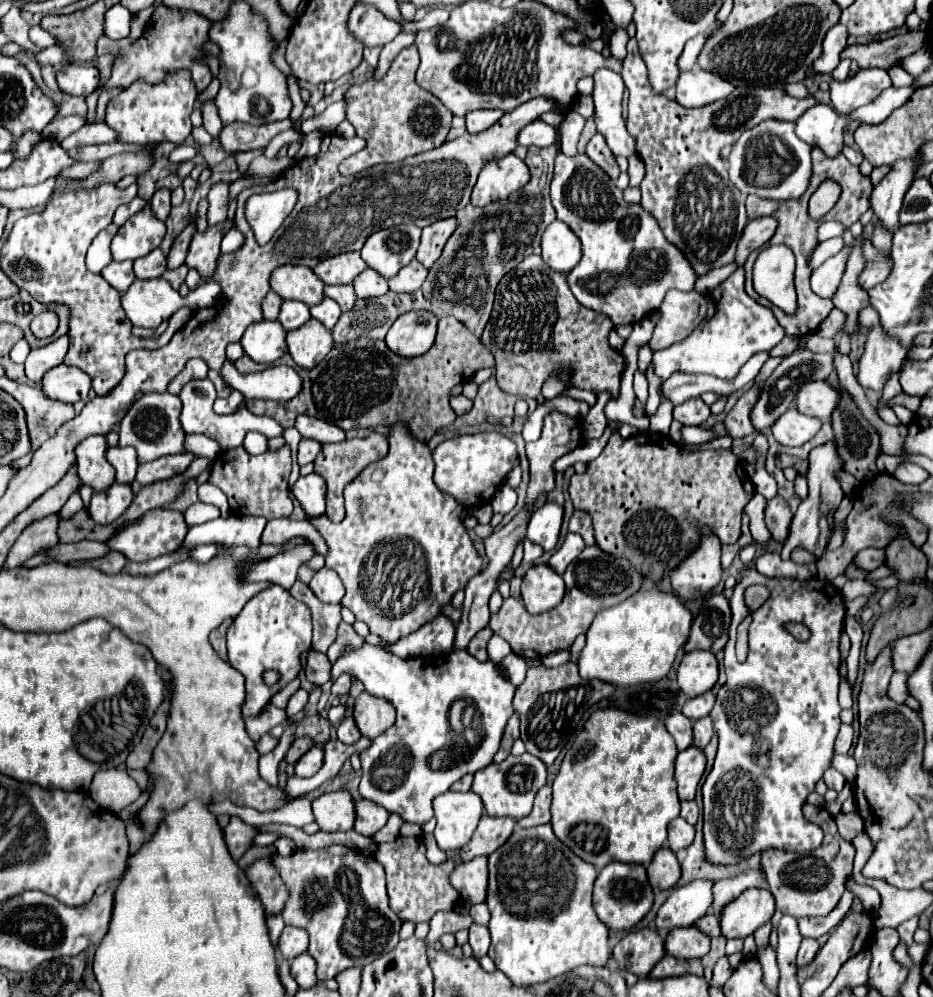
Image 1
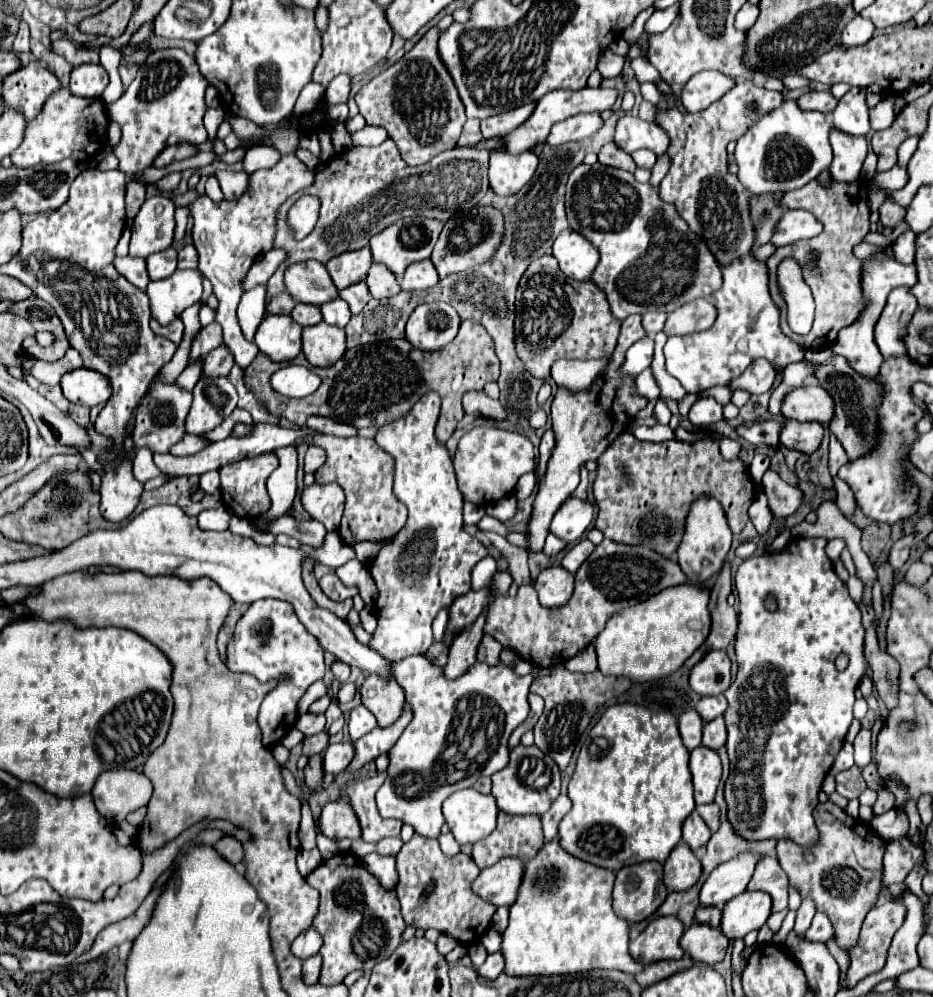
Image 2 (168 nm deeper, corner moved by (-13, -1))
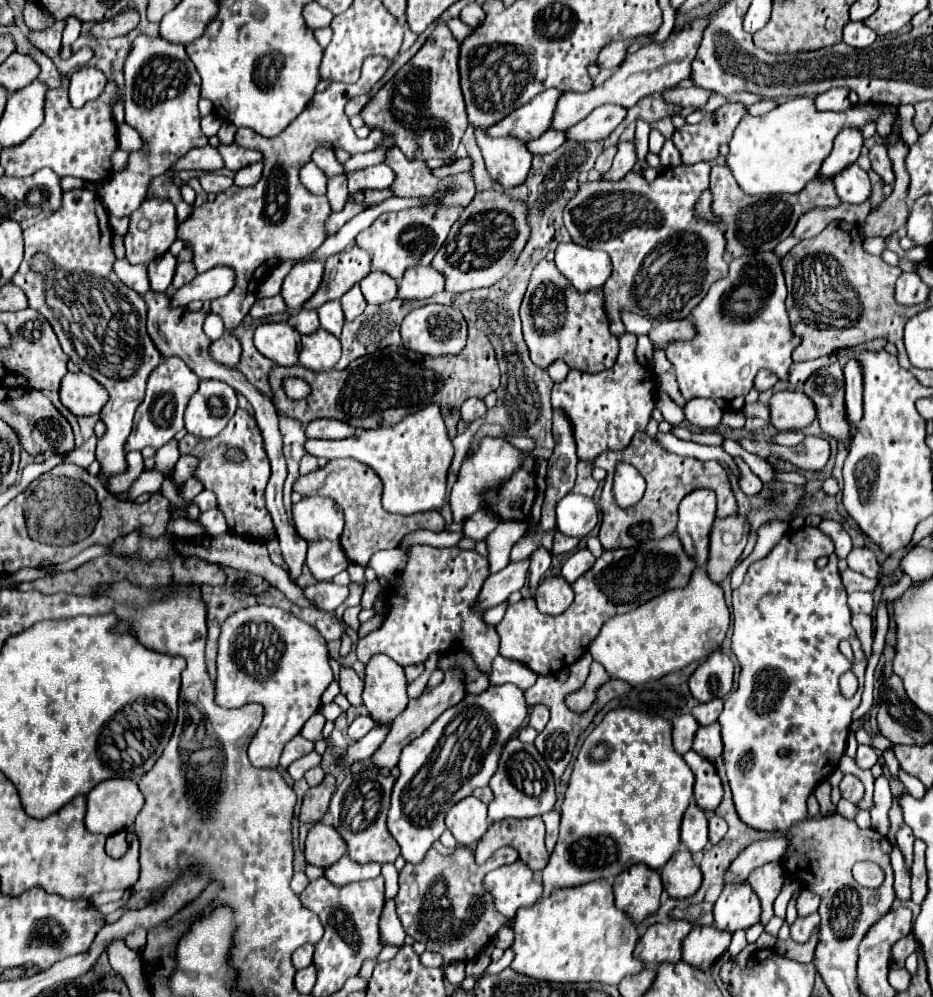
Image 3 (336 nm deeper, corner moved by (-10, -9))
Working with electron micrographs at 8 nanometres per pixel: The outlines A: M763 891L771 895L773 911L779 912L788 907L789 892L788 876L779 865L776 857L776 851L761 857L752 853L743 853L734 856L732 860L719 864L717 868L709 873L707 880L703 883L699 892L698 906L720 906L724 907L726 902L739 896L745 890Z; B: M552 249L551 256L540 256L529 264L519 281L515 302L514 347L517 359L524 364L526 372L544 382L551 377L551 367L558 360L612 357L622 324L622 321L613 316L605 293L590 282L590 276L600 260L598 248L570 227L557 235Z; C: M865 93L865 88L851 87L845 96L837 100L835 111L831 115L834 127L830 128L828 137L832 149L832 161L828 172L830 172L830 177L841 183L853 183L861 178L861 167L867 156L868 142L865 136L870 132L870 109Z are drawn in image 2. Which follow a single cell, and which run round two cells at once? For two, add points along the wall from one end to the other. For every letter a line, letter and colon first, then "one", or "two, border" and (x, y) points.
A: two, border (762, 857), (756, 862), (746, 883), (746, 888)
B: two, border (552, 254), (558, 267), (570, 278), (589, 280)
C: two, border (833, 127), (850, 134), (865, 135)

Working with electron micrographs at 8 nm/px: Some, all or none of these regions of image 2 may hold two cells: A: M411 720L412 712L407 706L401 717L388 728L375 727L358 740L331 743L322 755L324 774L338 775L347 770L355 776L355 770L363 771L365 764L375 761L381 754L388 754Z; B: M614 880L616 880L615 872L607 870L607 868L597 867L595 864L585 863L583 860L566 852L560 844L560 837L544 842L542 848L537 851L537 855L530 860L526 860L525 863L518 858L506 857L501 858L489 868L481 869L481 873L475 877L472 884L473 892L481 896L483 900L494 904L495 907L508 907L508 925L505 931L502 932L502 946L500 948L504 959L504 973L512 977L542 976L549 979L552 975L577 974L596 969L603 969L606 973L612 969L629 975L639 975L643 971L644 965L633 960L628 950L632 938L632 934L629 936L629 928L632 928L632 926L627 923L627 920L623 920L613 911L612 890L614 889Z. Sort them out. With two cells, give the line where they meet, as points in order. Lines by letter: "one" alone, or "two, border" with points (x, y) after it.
A: two, border (353, 741), (353, 754), (346, 769)
B: two, border (524, 863), (516, 897), (508, 907)

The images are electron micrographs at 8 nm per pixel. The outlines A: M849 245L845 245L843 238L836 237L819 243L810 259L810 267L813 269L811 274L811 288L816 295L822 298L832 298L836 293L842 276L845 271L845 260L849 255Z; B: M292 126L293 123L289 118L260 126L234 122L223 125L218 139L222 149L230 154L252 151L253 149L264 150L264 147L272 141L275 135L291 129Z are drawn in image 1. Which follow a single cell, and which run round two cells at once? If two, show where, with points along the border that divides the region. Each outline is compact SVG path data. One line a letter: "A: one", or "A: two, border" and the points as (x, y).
A: two, border (845, 246), (829, 257), (813, 269)
B: one

